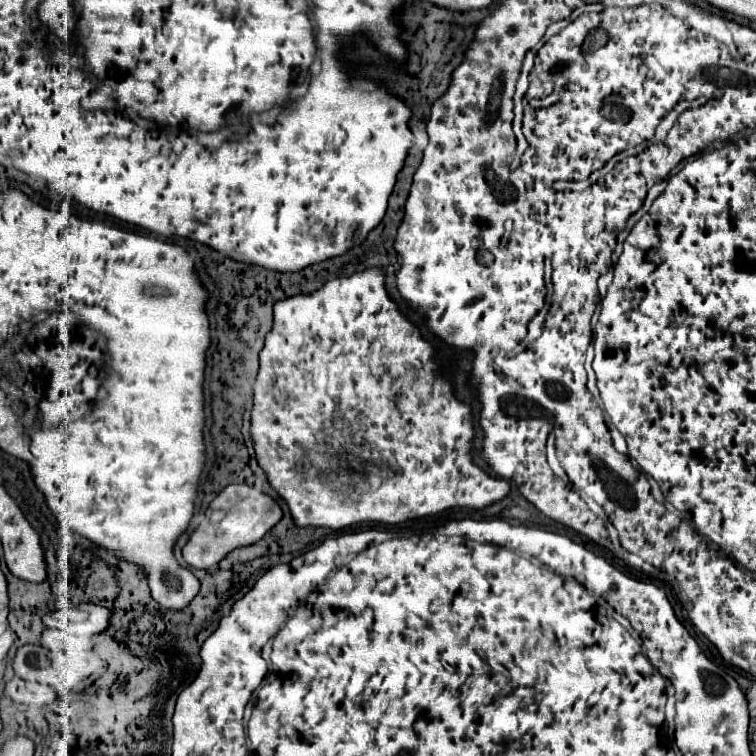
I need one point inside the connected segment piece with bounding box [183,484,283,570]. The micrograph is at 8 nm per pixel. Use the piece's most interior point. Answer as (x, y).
(241, 515)

